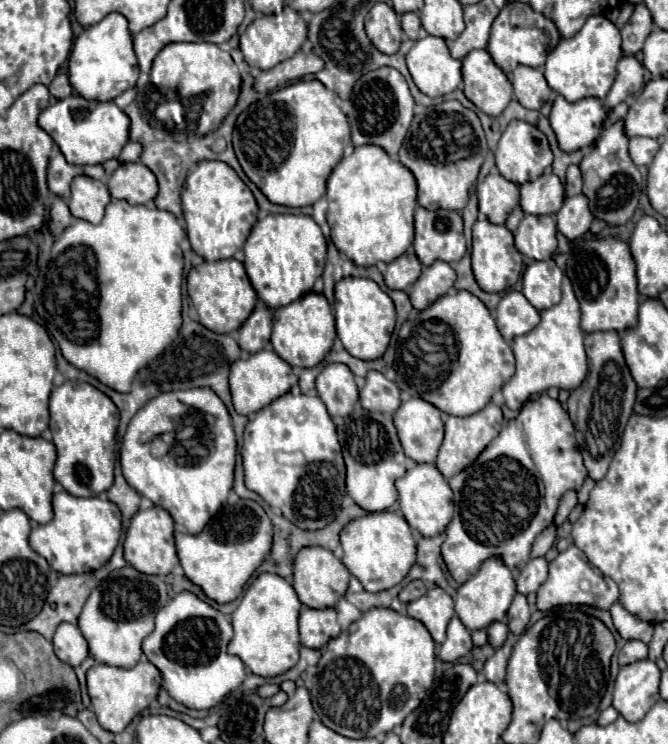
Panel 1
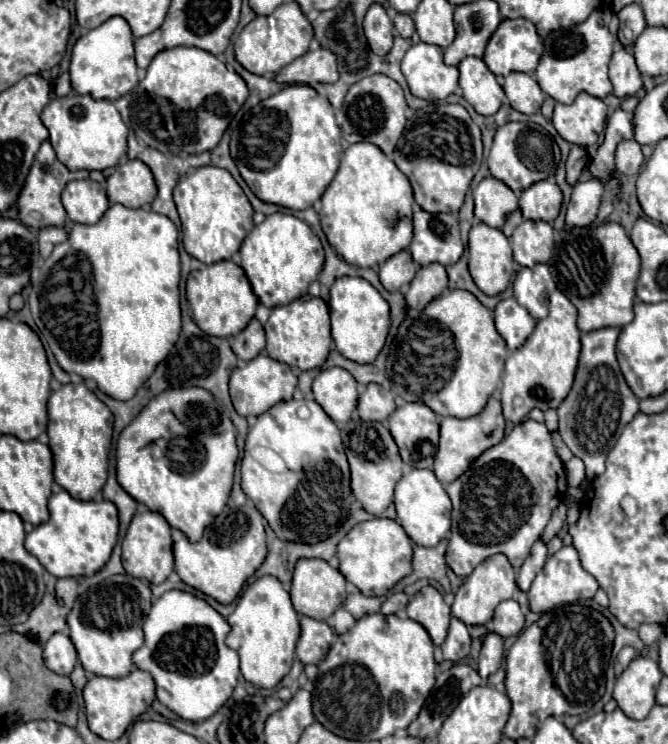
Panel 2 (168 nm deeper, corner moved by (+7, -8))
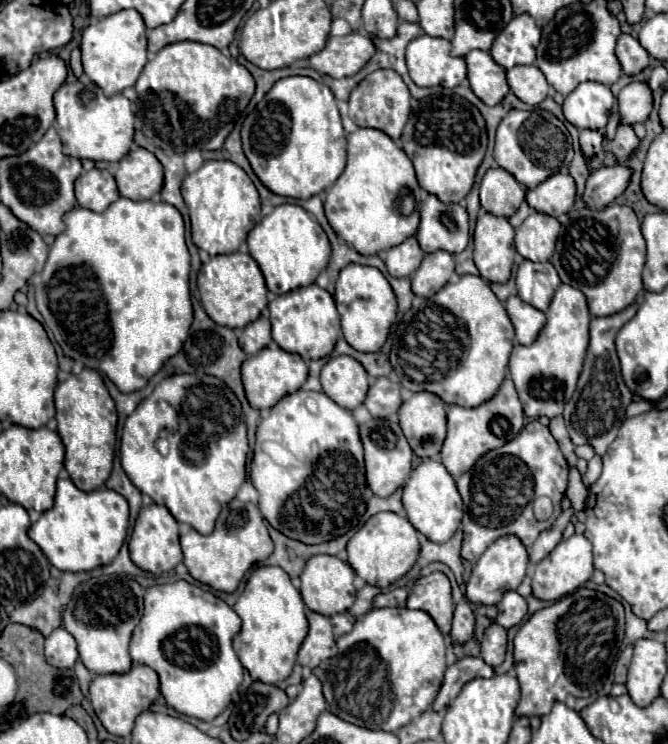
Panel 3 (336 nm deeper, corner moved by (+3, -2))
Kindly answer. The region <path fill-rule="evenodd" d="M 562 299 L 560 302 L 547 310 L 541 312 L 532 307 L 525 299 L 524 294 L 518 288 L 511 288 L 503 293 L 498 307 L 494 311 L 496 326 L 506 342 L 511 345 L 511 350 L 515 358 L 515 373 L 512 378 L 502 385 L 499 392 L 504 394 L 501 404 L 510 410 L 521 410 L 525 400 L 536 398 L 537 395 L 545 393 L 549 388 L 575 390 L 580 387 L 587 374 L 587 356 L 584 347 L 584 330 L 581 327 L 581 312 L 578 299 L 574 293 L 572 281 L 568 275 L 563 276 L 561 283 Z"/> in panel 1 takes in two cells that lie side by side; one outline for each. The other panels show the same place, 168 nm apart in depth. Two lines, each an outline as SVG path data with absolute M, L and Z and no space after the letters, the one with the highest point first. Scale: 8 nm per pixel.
M568 275L563 276L561 283L562 299L560 302L547 310L541 311L541 319L539 324L530 332L521 334L513 338L511 350L515 358L515 373L512 378L502 385L499 392L500 395L504 394L504 400L501 404L510 408L510 410L521 410L525 400L536 398L537 395L545 393L549 388L575 390L580 387L581 383L587 374L587 356L584 347L584 330L581 327L581 312L578 299L574 293L572 281Z
M518 288L503 293L493 314L498 331L509 344L514 337L530 332L541 319L541 313L528 303Z

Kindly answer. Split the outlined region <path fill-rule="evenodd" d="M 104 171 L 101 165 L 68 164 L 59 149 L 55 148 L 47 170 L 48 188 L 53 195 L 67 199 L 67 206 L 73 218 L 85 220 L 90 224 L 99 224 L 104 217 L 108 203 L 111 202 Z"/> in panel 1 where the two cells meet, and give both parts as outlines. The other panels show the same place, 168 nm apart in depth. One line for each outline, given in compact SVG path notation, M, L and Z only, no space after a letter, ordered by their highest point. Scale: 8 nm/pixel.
M55 148L52 151L47 170L48 188L53 195L69 197L73 178L79 175L89 176L89 178L106 180L106 172L101 165L73 165L68 164L66 159Z
M79 175L73 178L67 206L75 219L99 224L111 202L106 180Z

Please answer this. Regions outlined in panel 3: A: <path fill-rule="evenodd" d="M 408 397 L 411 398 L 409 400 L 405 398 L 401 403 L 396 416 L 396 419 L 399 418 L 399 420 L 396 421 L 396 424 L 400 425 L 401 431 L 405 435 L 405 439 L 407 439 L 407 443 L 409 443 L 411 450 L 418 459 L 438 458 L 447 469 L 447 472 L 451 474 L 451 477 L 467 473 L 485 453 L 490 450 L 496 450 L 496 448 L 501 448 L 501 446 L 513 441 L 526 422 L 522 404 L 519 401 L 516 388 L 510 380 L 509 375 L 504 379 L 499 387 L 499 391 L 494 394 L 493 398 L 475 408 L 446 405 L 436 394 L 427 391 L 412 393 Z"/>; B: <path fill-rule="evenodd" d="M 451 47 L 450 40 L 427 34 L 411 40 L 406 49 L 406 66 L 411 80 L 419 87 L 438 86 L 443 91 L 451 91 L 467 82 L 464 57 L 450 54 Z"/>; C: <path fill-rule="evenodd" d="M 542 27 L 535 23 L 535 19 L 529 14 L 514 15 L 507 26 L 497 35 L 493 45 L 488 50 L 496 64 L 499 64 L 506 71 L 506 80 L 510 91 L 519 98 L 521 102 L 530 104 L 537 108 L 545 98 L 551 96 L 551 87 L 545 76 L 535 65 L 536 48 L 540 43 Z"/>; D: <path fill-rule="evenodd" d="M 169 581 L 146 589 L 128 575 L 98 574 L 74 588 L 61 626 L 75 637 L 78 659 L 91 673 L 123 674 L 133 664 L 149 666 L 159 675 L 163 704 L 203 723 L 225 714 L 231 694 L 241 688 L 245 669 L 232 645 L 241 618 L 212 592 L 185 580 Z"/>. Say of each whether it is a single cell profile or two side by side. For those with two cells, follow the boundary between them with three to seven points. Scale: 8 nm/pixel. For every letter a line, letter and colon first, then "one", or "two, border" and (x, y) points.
A: two, border (446, 405), (446, 434), (442, 441), (438, 458)
B: one
C: two, border (534, 63), (513, 65), (506, 71)
D: two, border (146, 589), (141, 617), (129, 641), (128, 653), (133, 663)

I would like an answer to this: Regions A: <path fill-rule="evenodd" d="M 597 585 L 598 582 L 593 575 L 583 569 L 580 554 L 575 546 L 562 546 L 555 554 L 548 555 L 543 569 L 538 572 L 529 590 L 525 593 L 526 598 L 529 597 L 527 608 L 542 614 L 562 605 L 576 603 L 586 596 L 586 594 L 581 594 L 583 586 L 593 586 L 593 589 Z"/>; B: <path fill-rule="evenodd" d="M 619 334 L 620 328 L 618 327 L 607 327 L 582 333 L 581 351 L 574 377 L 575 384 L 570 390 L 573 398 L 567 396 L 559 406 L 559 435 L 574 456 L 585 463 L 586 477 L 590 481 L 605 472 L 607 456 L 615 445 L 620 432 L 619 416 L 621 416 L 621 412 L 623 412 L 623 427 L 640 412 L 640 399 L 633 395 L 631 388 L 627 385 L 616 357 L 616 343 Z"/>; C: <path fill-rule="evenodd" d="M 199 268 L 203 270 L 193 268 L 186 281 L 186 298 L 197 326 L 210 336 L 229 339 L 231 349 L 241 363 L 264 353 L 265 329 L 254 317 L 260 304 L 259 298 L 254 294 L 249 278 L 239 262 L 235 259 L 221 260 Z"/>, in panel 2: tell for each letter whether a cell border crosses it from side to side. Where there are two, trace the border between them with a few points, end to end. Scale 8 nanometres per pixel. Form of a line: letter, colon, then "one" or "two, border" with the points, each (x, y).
A: one
B: one
C: two, border (253, 316), (238, 333), (228, 338)

